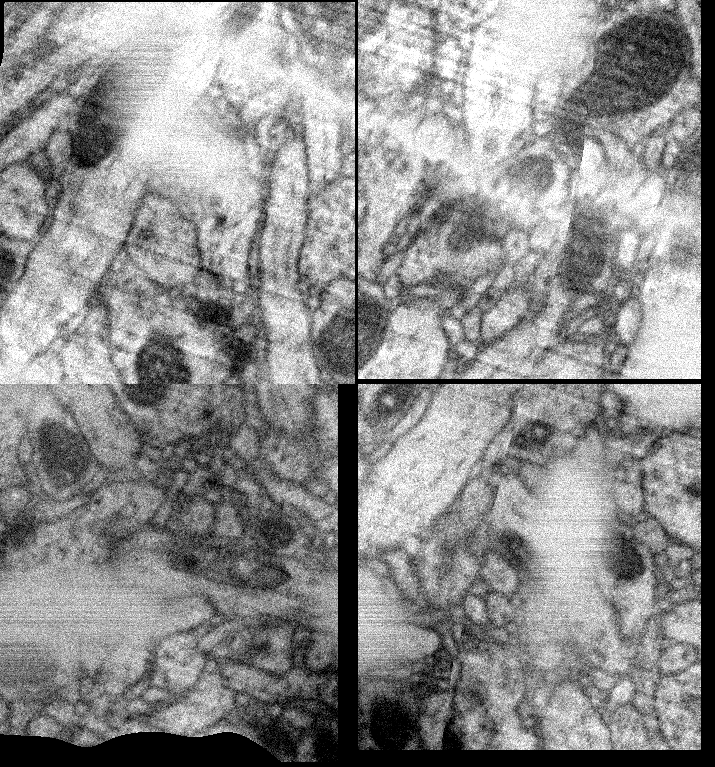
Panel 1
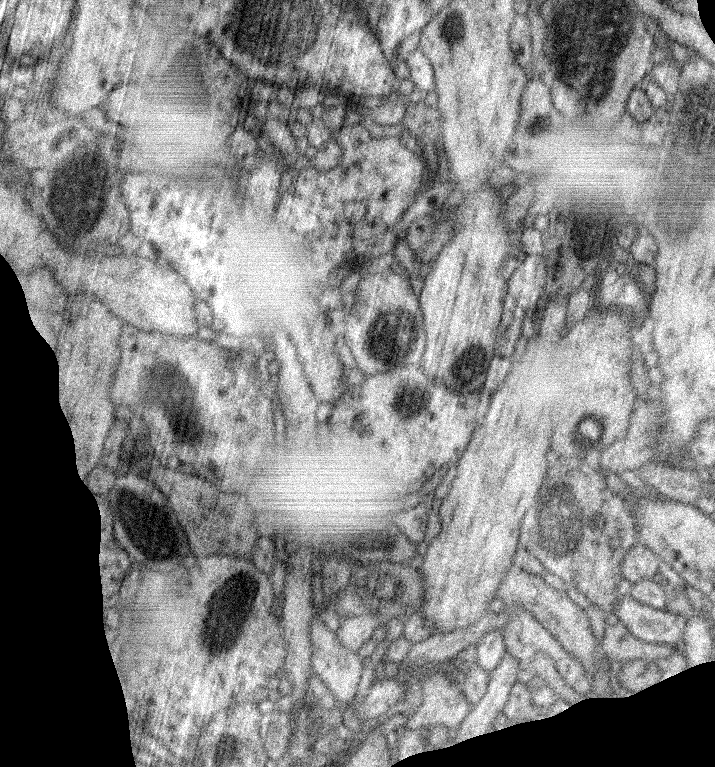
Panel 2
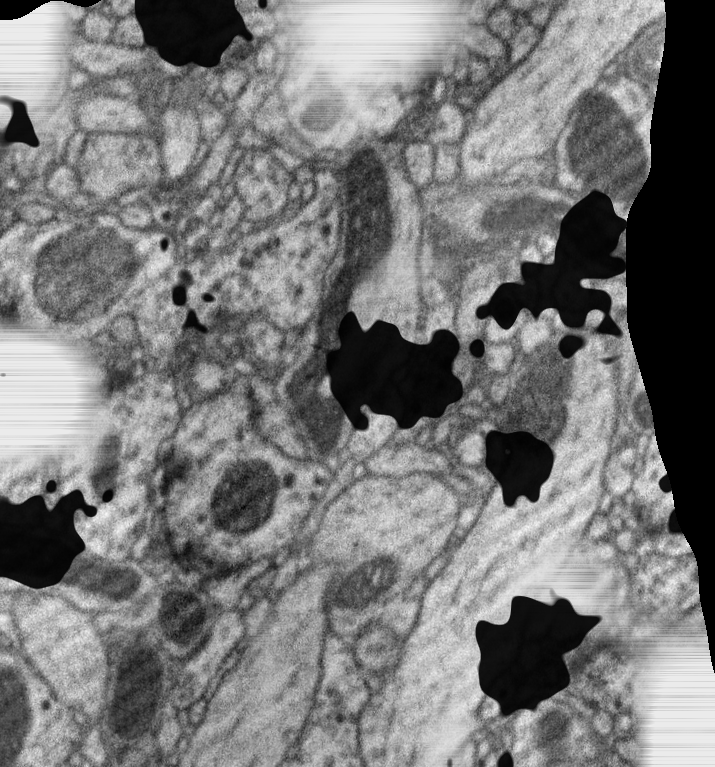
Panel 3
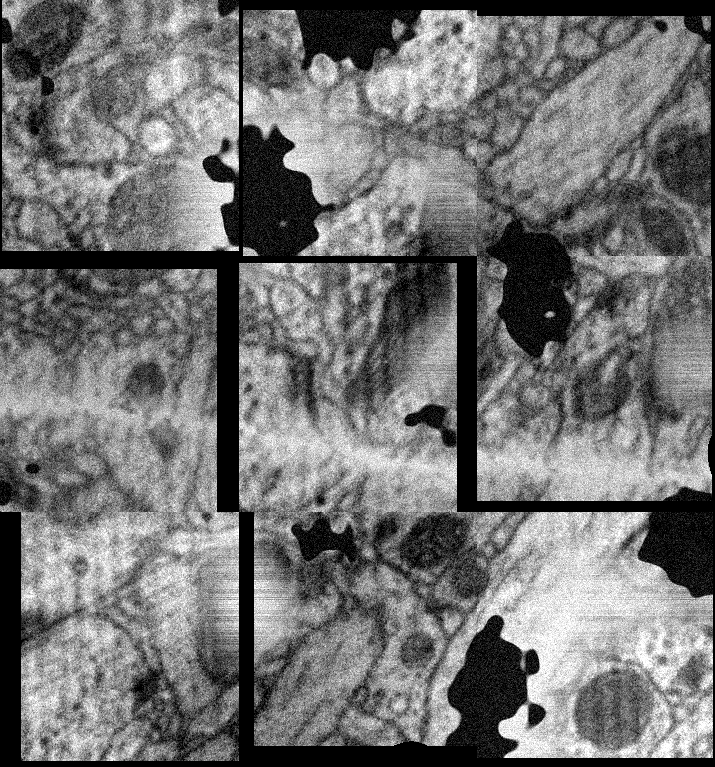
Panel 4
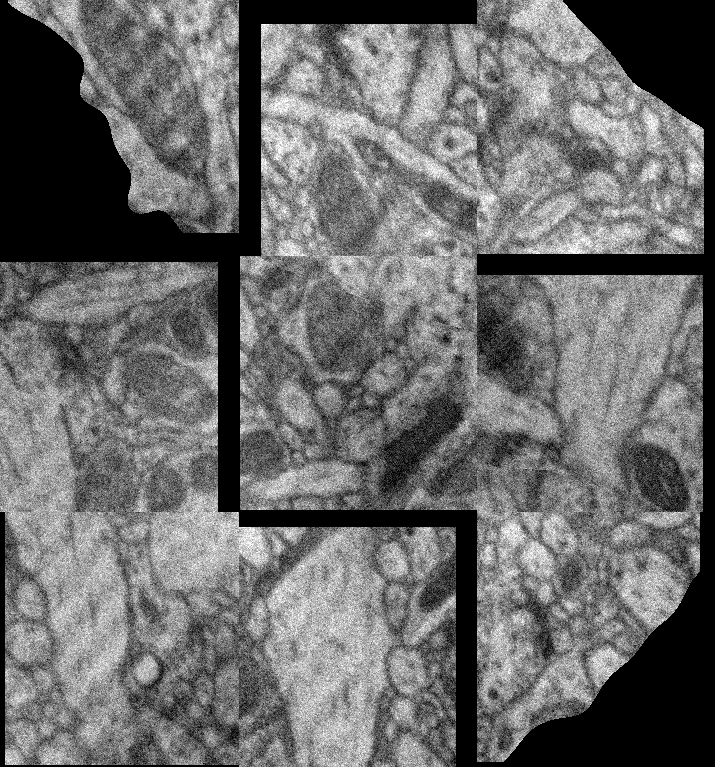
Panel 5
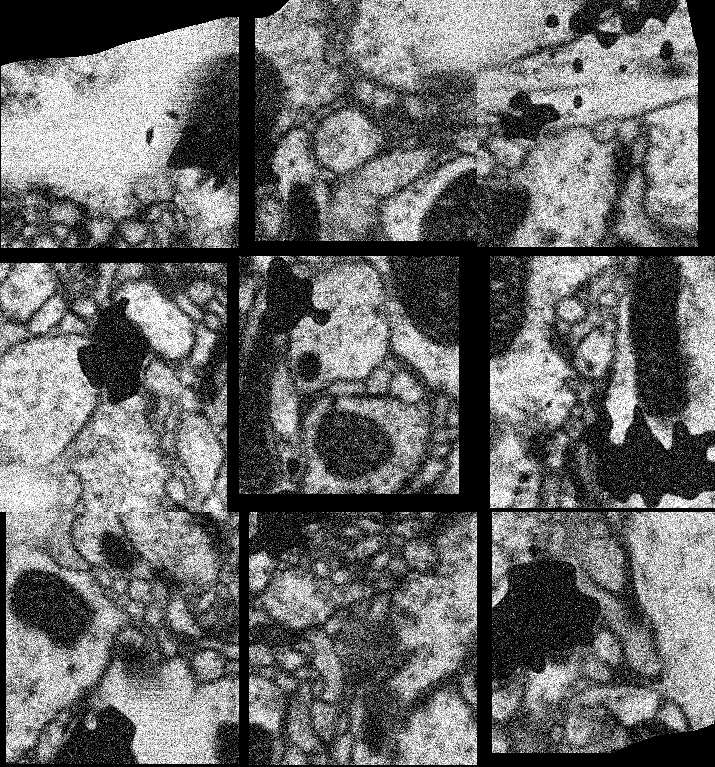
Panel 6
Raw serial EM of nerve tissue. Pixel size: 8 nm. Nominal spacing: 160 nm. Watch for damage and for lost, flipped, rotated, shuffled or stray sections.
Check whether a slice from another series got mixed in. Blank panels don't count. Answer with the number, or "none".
6

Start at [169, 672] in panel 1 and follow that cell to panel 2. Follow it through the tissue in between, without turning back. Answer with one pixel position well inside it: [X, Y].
[342, 669]

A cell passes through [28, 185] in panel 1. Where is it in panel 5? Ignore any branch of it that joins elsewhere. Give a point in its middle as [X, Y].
[557, 27]

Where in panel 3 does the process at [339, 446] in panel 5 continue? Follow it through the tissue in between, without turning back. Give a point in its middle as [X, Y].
[112, 164]

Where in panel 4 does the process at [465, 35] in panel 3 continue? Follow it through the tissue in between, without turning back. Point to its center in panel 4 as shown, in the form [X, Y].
[576, 44]

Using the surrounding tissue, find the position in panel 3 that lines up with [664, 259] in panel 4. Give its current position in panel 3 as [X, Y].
[601, 283]

